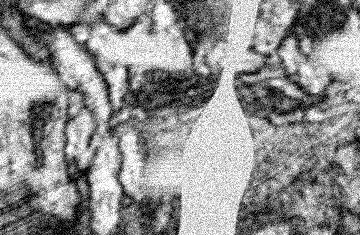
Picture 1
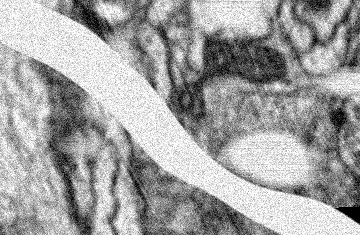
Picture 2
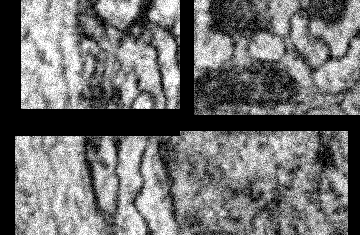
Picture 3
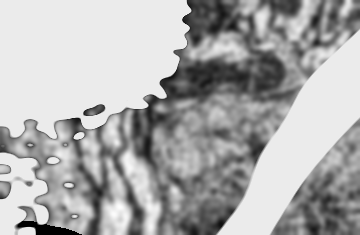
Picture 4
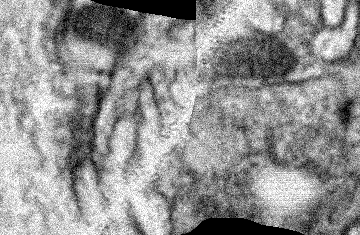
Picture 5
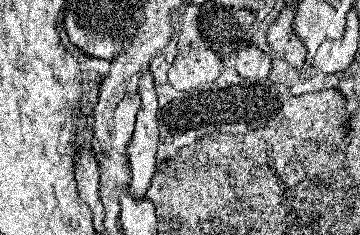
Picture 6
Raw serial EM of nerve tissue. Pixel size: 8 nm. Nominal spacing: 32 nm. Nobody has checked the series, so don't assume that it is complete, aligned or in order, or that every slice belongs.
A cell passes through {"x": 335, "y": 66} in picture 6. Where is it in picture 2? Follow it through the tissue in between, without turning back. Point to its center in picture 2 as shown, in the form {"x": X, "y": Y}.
{"x": 324, "y": 60}

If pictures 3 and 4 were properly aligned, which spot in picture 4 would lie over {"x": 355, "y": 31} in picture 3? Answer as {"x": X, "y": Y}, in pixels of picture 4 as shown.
{"x": 310, "y": 26}

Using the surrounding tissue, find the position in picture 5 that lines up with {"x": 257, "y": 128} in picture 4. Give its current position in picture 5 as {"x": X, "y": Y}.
{"x": 272, "y": 119}

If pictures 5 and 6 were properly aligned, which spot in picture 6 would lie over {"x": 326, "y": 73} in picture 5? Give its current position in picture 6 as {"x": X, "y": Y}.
{"x": 326, "y": 87}

